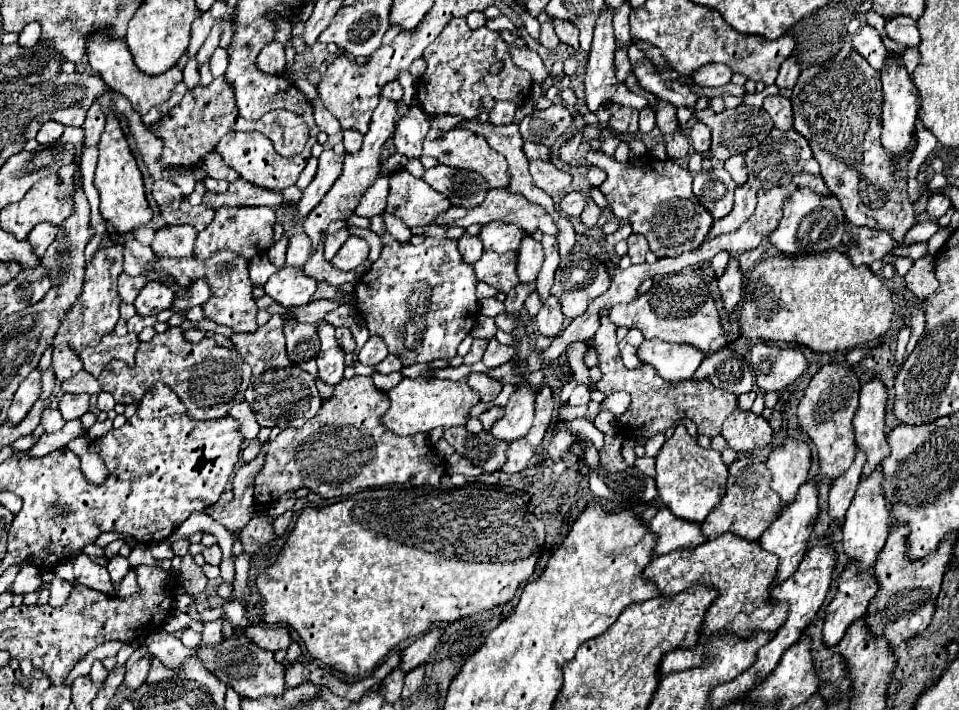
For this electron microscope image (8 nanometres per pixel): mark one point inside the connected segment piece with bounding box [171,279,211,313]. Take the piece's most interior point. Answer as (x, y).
(199, 293)

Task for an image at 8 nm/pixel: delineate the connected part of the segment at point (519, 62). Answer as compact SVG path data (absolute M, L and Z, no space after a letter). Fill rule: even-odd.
M513 45L509 47L509 51L513 55L515 65L521 67L521 69L527 69L531 73L533 83L541 85L549 77L549 71L545 69L541 57L535 51L531 51L531 49L519 49L519 47L513 47Z

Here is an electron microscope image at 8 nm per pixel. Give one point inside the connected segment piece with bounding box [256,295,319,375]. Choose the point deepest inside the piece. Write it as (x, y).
(302, 340)

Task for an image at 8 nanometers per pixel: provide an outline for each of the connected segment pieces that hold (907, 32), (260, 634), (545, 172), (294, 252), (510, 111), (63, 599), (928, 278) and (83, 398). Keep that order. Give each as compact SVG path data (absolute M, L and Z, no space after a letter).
M893 17L885 23L885 33L891 41L899 41L905 43L907 47L915 47L919 45L919 31L917 31L917 23L911 17Z
M249 625L243 631L249 639L253 639L259 647L267 651L281 651L291 645L291 633L287 627L269 627L269 625Z
M539 159L529 161L529 173L531 173L535 185L549 195L559 193L559 189L565 189L565 179L571 179L569 173L557 169L549 161L539 161Z
M305 233L293 235L289 237L289 245L287 245L287 265L293 267L303 267L307 257L311 251L311 239L307 239Z
M499 101L489 111L489 121L493 125L509 125L509 123L513 123L515 109L517 109L517 103L513 103L513 101Z
M55 577L51 581L51 585L49 585L49 593L51 593L51 597L49 597L49 605L53 605L53 607L63 607L63 605L67 603L67 599L69 599L71 589L73 589L73 586L70 583Z
M927 255L919 261L915 261L915 265L911 267L911 271L905 275L907 287L919 297L919 299L927 299L939 285L939 281L935 279L935 267L933 267L933 257Z
M65 393L59 401L59 411L65 421L81 419L89 411L89 397L87 395L71 395Z

